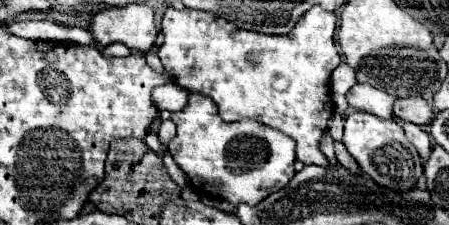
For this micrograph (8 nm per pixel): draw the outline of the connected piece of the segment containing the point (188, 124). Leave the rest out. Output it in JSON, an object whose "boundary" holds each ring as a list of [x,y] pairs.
{"boundary":[[[191,93],[187,107],[173,113],[171,119],[177,125],[177,135],[169,143],[169,153],[189,177],[191,187],[201,195],[219,197],[233,205],[253,205],[285,187],[295,175],[293,139],[265,127],[257,119],[225,123],[217,115],[217,105],[205,95]]]}

